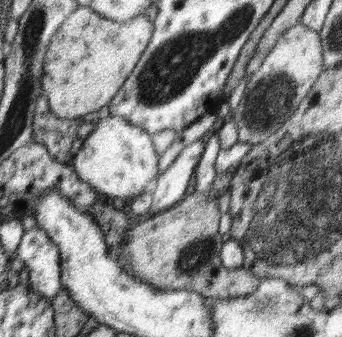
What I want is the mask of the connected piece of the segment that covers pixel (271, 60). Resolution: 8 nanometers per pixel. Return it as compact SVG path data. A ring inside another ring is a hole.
M299 23L286 30L258 71L249 78L242 100L231 115L237 127L238 143L256 145L277 132L294 114L323 71L323 48L319 32Z

